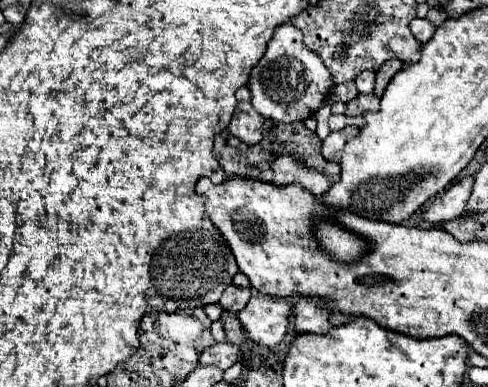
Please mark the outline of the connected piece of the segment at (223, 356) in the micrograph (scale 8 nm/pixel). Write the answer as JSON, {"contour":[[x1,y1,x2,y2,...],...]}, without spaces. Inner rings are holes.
{"contour":[[213,344,205,352,201,352,199,366,217,366,221,370,231,368,239,360,239,348,231,344]]}

